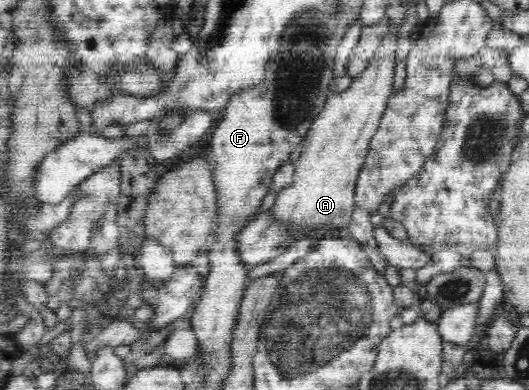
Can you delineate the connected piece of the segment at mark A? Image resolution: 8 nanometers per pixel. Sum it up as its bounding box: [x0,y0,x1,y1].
[269,31,398,230]

